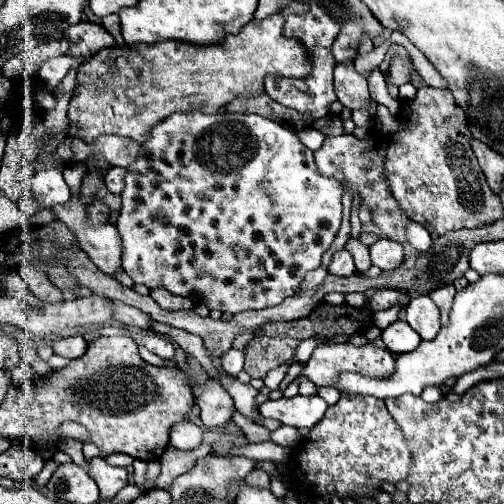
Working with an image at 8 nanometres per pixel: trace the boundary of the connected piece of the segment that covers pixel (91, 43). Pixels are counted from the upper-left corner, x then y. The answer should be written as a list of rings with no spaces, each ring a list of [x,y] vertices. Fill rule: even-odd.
[[[79,22],[67,28],[65,38],[71,42],[69,56],[91,56],[101,48],[115,46],[113,36],[99,24],[93,22]]]

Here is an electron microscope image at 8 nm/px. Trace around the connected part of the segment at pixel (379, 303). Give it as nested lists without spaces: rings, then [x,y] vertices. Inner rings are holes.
[[[381,288],[369,298],[369,306],[373,310],[389,310],[397,300],[403,300],[403,304],[409,302],[407,296],[401,296],[401,292],[395,292],[391,288]]]

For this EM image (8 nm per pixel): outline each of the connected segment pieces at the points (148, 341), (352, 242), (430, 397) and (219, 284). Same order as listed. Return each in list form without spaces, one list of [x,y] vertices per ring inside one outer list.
[[[145,334],[145,336],[143,336],[143,346],[145,346],[149,352],[157,354],[159,358],[163,358],[163,360],[171,360],[171,358],[175,356],[175,346],[173,346],[173,342],[167,340],[165,336],[159,336],[159,334]]]
[[[349,238],[345,248],[351,252],[353,260],[355,260],[355,268],[359,272],[365,272],[369,266],[371,266],[371,260],[369,260],[369,248],[359,240],[359,238]]]
[[[428,386],[423,390],[420,397],[428,403],[435,403],[441,398],[444,398],[447,394],[448,393],[445,392],[441,387]]]
[[[175,112],[161,124],[151,130],[151,138],[141,146],[137,160],[127,170],[125,188],[121,192],[121,210],[117,218],[117,230],[125,248],[123,254],[123,270],[131,276],[135,284],[145,284],[147,288],[167,288],[175,296],[187,296],[193,292],[201,304],[209,310],[237,314],[243,310],[261,310],[269,306],[281,304],[285,298],[293,296],[299,284],[303,282],[305,274],[315,270],[321,264],[323,252],[331,246],[337,230],[341,226],[341,194],[343,188],[335,178],[321,176],[317,172],[313,152],[301,144],[297,134],[285,130],[277,122],[263,118],[259,114],[203,114],[203,112]]]

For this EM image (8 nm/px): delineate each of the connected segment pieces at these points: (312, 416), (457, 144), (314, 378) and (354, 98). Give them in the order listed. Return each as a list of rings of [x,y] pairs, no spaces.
[[[293,396],[267,400],[259,404],[259,412],[263,418],[279,420],[281,424],[289,424],[295,428],[311,428],[315,426],[327,410],[327,402],[319,396]]]
[[[421,86],[413,100],[403,100],[397,114],[397,122],[399,122],[399,130],[391,136],[387,162],[385,162],[387,184],[395,200],[399,202],[399,206],[405,210],[405,214],[413,222],[421,224],[431,234],[441,236],[451,230],[487,226],[503,218],[503,206],[499,204],[499,198],[487,186],[485,174],[479,168],[479,162],[475,160],[475,154],[471,150],[471,132],[467,128],[465,114],[453,102],[453,96],[449,90]]]
[[[319,344],[311,354],[307,366],[303,368],[303,376],[307,376],[315,386],[331,386],[335,380],[339,380],[341,372],[357,372],[373,378],[387,378],[391,376],[391,372],[395,372],[395,360],[389,350],[373,344],[365,344],[359,348],[351,344]]]
[[[339,64],[335,68],[335,94],[343,106],[363,106],[369,108],[371,98],[367,90],[367,80],[355,70],[353,64]]]

